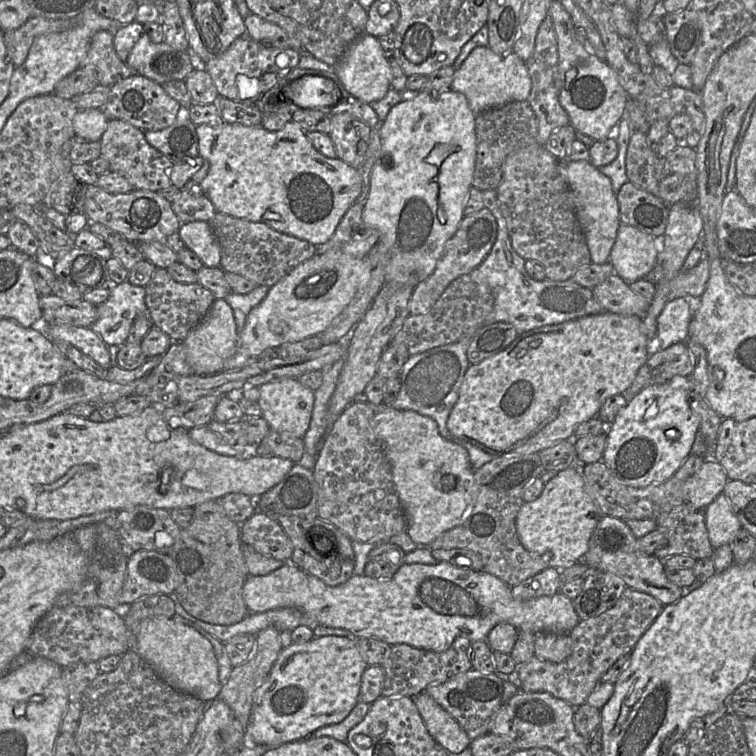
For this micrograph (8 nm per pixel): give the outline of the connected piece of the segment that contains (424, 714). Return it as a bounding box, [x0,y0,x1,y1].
[414,691,470,754]

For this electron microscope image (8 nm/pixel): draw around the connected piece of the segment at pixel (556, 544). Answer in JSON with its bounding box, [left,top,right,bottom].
[516,462,602,569]

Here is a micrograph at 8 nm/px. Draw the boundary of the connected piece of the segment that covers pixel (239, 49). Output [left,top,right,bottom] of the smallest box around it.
[200,34,301,101]

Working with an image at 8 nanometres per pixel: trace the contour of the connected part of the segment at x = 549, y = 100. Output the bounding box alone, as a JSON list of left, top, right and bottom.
[526,16,569,145]

